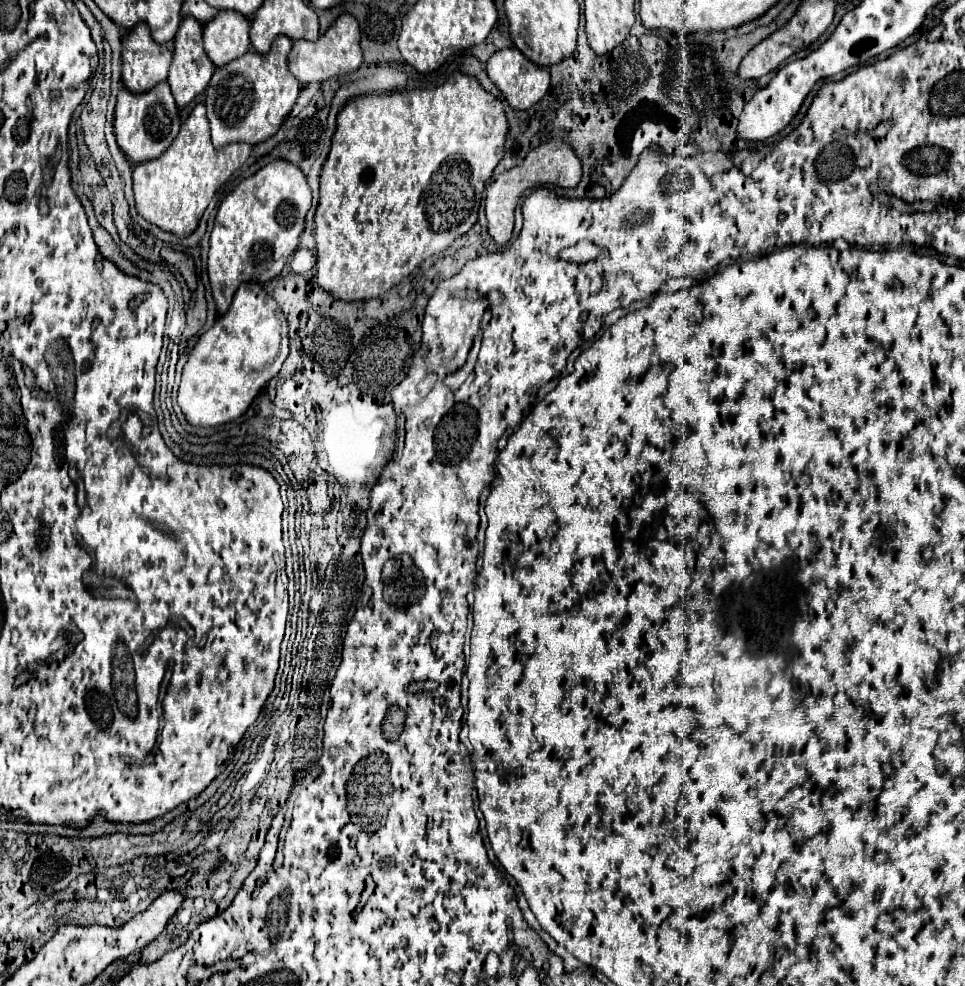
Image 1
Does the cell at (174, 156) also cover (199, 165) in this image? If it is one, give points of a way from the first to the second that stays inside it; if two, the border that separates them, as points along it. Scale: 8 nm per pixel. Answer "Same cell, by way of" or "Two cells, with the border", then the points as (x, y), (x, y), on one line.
Same cell, by way of (183, 162)

